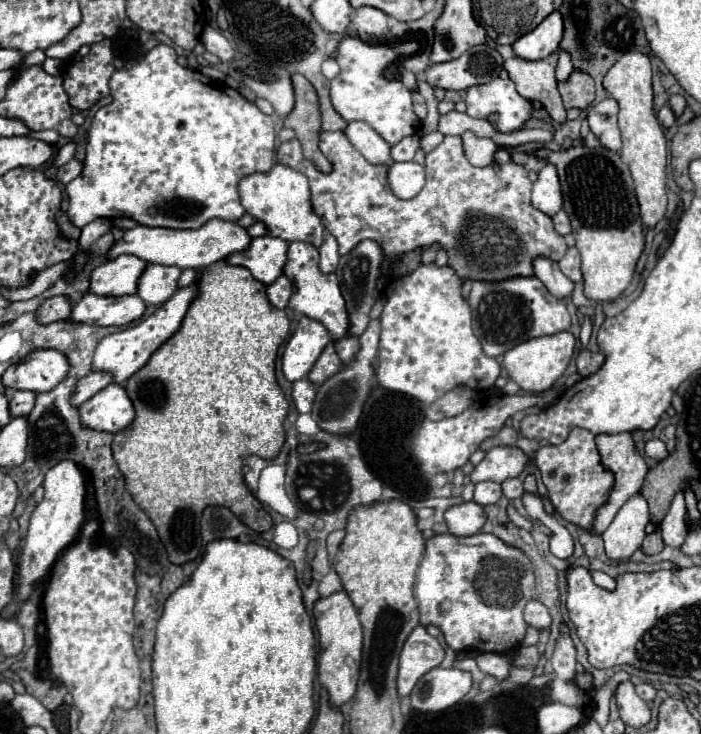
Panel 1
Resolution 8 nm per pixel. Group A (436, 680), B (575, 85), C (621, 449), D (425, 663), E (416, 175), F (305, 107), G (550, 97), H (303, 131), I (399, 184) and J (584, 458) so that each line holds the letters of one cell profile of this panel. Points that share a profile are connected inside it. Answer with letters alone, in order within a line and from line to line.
A
B
C
D
E I
F H
G
J

